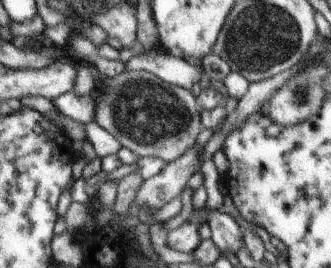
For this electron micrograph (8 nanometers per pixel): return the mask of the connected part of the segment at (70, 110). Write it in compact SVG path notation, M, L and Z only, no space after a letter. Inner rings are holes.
M69 91L51 101L53 106L67 118L83 124L96 120L96 101L91 94L79 96L77 93Z

